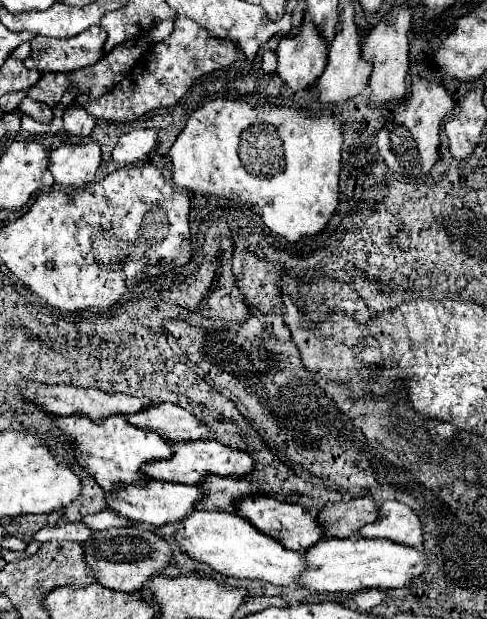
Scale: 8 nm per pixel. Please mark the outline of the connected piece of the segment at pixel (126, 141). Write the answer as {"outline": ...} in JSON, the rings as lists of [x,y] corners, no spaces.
{"outline":[[[133,130],[119,138],[117,146],[113,148],[113,160],[121,164],[139,162],[151,152],[155,144],[157,144],[155,130]]]}

